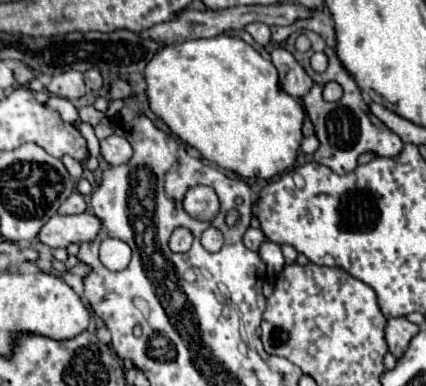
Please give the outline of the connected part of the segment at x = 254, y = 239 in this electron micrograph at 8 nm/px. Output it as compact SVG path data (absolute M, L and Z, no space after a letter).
M249 227L249 229L245 231L245 235L243 235L243 243L245 243L247 249L251 249L251 251L257 251L263 241L265 241L265 235L263 235L261 229Z

